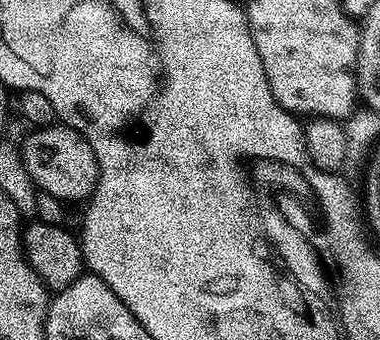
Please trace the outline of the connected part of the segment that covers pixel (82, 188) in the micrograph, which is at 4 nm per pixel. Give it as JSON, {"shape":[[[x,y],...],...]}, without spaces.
{"shape":[[[60,123],[48,125],[45,129],[34,128],[30,133],[33,134],[26,139],[25,145],[20,146],[20,151],[36,188],[47,195],[55,195],[55,199],[62,203],[88,202],[99,176],[97,156],[89,140]]]}

